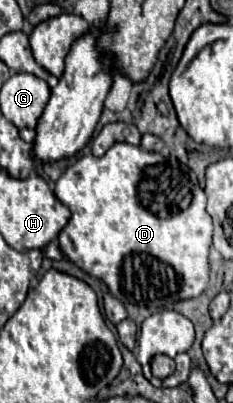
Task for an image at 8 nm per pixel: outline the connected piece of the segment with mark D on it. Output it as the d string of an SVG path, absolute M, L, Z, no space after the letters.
M116 143L104 157L86 155L70 165L56 181L54 195L72 213L68 225L60 231L62 253L80 269L104 281L112 295L122 303L154 311L160 307L168 309L176 301L204 293L210 273L208 251L214 227L206 213L206 195L198 187L196 173L186 165L180 165L172 157L144 151L136 145Z

